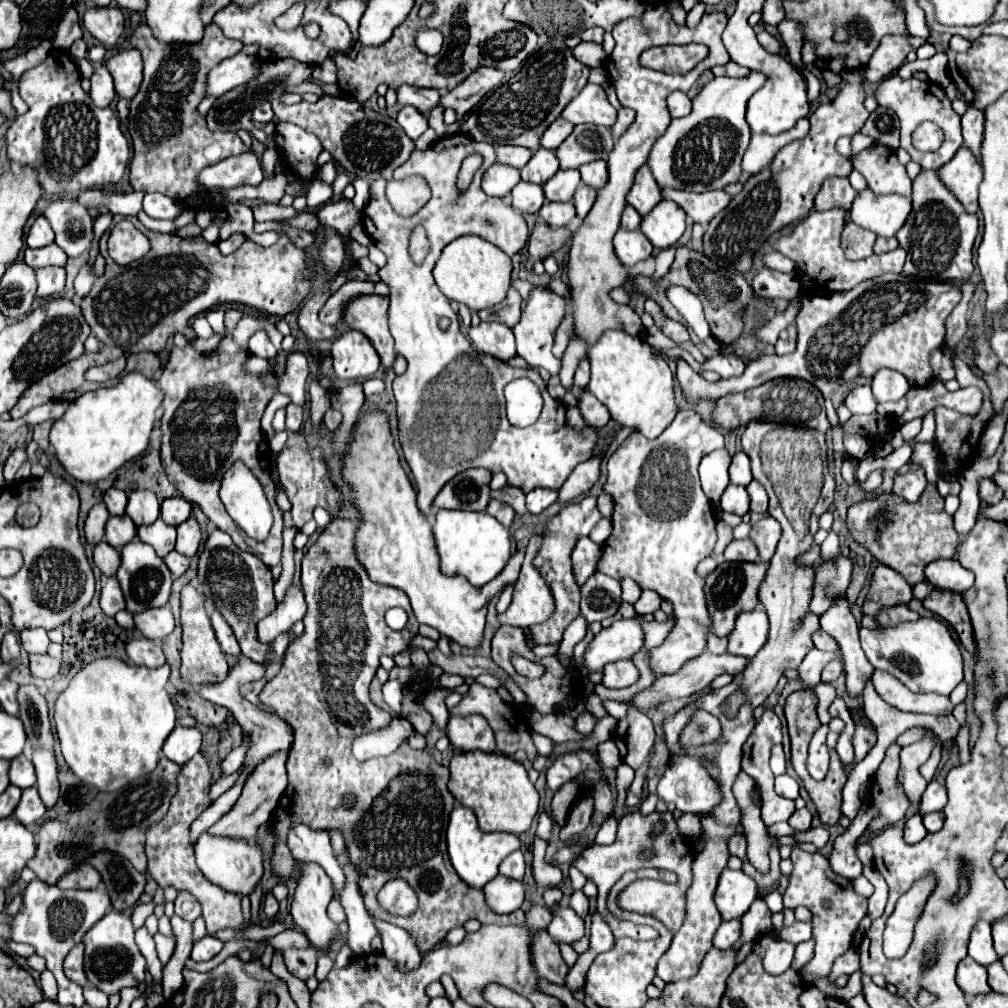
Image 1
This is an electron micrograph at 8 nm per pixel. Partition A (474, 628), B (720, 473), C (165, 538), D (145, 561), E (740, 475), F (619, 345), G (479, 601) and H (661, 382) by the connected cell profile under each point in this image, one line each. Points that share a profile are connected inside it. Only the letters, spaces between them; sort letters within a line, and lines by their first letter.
A G
B
C
D
E
F H

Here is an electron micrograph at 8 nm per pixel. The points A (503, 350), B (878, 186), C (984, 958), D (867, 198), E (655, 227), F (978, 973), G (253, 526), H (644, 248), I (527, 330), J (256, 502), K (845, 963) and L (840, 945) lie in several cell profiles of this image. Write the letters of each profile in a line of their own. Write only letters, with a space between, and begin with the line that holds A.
A
B
C
D
E
F
G J
H
I
K
L

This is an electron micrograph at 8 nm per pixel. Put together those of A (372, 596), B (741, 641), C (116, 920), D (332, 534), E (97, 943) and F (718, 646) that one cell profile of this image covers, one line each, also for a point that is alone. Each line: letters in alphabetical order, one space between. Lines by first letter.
A D
B
C E
F

